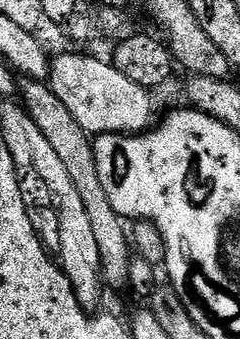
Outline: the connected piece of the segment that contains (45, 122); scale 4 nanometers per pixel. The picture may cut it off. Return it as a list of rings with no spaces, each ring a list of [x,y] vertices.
[[[23,78],[20,83],[20,102],[26,112],[36,121],[40,133],[52,144],[52,149],[60,157],[68,177],[72,177],[72,186],[88,213],[88,221],[92,225],[92,237],[96,237],[96,245],[100,248],[101,280],[107,288],[114,291],[126,291],[130,281],[130,260],[132,244],[128,238],[128,227],[122,216],[112,209],[112,201],[108,201],[108,193],[104,193],[104,184],[100,182],[100,172],[96,169],[96,153],[94,139],[76,122],[76,117],[64,109],[64,101],[52,93],[49,82],[40,79]]]

